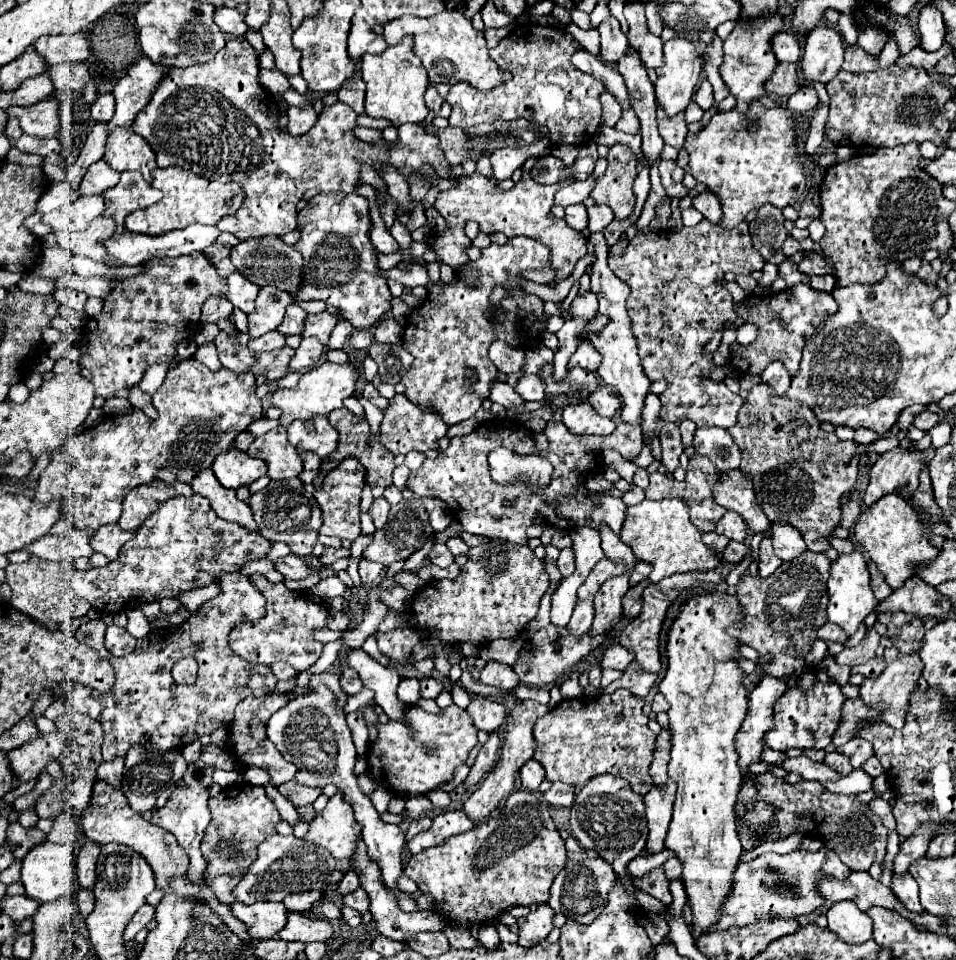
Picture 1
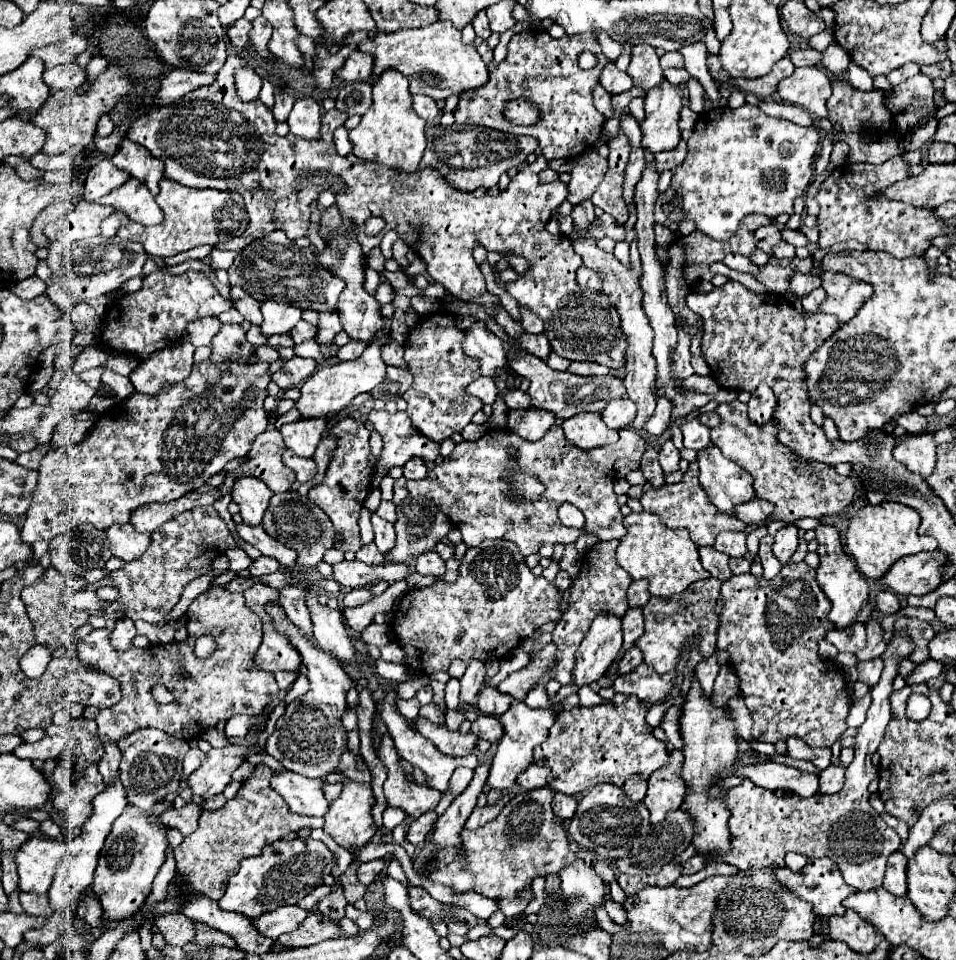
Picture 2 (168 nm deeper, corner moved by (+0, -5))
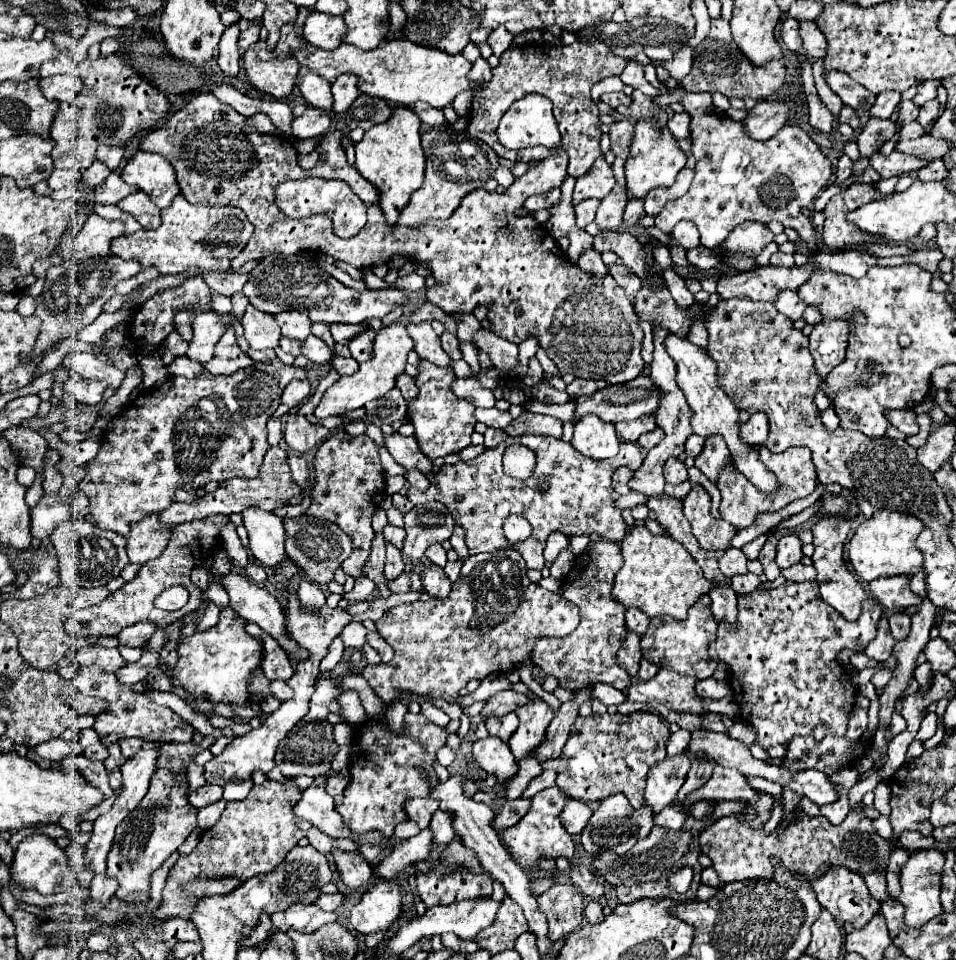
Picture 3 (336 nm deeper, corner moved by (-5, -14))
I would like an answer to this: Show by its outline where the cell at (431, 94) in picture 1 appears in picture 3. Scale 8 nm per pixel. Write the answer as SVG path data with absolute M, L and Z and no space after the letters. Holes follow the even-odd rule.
M415 102L411 108L413 108L413 112L419 116L419 120L421 120L423 124L427 124L427 126L441 126L441 124L445 122L443 110L439 110L439 108L427 106L427 104L423 104L423 102Z

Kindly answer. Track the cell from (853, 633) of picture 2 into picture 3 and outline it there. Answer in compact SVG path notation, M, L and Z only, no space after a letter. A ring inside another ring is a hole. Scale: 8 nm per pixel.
M865 652L853 654L853 656L851 656L851 664L853 664L857 670L863 670L863 668L877 668L877 666L879 666L879 662L875 662L875 660L867 658L867 654L865 654Z

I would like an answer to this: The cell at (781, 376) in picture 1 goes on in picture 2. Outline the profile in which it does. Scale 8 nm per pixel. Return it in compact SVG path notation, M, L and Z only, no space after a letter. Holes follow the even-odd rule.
M766 383L758 385L758 389L752 393L752 399L748 401L750 421L754 421L756 425L762 425L762 423L770 421L776 407L778 407L778 399L776 399L774 391Z

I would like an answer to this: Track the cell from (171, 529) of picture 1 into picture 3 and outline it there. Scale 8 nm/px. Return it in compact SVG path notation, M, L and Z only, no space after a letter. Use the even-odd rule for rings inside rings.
M215 514L203 520L195 520L195 522L183 522L179 526L173 528L171 540L167 544L167 548L163 550L163 554L151 562L145 562L143 568L139 570L137 578L133 582L123 584L121 590L109 594L101 604L85 608L75 612L67 622L65 622L65 630L69 636L73 638L105 638L105 636L117 636L119 630L123 630L125 626L131 626L139 620L153 620L159 626L167 626L183 616L187 616L189 612L193 612L199 604L201 604L201 590L189 580L189 572L193 570L193 566L201 560L201 554L197 548L207 548L209 554L213 554L213 550L217 548L219 542L219 532L221 528L229 522L229 516L223 514ZM169 586L183 586L189 592L189 602L185 608L175 610L175 612L165 612L165 610L157 610L153 600L167 590Z

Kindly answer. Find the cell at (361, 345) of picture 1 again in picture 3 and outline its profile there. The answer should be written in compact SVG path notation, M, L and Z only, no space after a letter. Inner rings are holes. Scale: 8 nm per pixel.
M335 356L331 360L331 366L339 372L339 376L345 376L345 374L353 374L357 370L357 362L353 358L343 358L343 356Z

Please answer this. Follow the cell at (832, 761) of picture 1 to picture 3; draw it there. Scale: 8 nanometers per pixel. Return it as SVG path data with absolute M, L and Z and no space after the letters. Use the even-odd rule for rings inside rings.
M837 786L839 790L839 800L833 804L825 804L821 806L821 814L831 822L831 824L841 824L845 820L845 816L849 814L849 798L847 798L847 790L843 786Z

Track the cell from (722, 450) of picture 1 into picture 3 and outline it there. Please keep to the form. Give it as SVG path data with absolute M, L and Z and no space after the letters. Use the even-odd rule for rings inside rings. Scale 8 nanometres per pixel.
M691 434L685 442L685 454L691 456L691 458L699 456L699 452L703 450L703 442L705 442L705 438L699 438L697 434Z

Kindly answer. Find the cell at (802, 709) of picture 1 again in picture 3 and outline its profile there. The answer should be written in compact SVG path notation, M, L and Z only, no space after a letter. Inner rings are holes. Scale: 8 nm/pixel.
M785 582L775 590L755 590L747 596L739 596L737 630L719 624L717 654L719 660L731 668L733 698L741 708L741 718L755 728L757 744L761 748L777 744L785 746L793 736L813 736L821 742L829 734L843 736L847 732L849 714L855 704L855 688L835 656L845 648L865 650L877 634L877 622L881 616L883 608L869 598L861 606L859 620L843 620L837 610L831 610L831 606L819 598L817 582Z

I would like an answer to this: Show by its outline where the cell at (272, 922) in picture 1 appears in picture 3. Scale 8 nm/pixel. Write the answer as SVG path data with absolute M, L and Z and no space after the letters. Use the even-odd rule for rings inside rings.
M295 904L279 914L271 914L273 926L281 932L287 932L289 928L299 932L315 932L327 922L337 920L337 912L325 912L315 904Z

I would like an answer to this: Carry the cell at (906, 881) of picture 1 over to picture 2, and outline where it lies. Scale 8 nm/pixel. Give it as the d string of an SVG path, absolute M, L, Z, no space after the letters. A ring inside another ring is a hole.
M896 851L890 855L888 867L886 867L886 875L884 875L884 883L882 887L886 891L890 891L896 897L906 897L908 895L908 883L906 883L906 865L908 859Z

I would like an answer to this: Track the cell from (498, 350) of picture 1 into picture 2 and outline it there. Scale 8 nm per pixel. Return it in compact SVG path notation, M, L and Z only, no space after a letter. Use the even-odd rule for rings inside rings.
M474 323L472 329L466 331L466 353L472 357L480 359L480 373L486 377L496 377L500 369L506 369L506 351L504 351L504 341L496 337L492 331L484 327L484 323Z

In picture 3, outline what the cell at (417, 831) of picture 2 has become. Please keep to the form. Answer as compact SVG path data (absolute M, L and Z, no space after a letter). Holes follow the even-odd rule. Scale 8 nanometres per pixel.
M437 810L437 814L431 818L431 830L435 832L435 844L447 844L455 838L455 830L451 826L453 814Z

